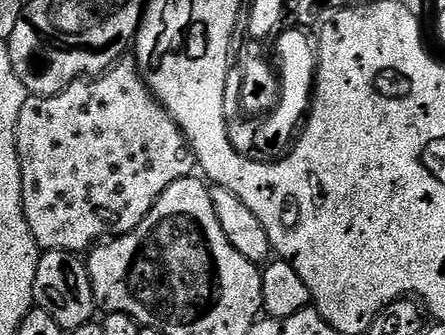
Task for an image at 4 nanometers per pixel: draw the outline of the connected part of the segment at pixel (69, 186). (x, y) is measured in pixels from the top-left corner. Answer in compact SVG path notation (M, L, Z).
M121 61L104 74L89 78L87 81L72 83L65 91L60 91L56 95L29 95L22 105L22 113L18 113L16 144L22 169L24 216L30 225L30 233L34 233L36 244L44 251L84 253L109 237L130 233L142 222L146 213L150 213L158 197L162 197L162 193L166 193L166 189L174 185L174 181L189 178L198 167L196 154L192 152L187 136L180 130L180 125L174 121L168 109L160 104L159 98L149 90L139 67L132 61Z

